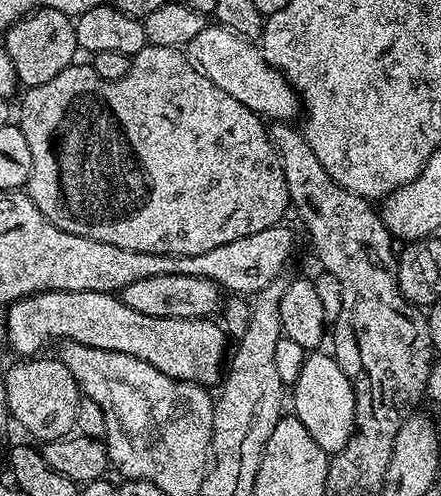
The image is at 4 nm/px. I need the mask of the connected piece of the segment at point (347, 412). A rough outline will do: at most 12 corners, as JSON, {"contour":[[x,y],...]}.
{"contour":[[310,352],[292,414],[327,456],[354,435],[352,384],[333,353]]}

